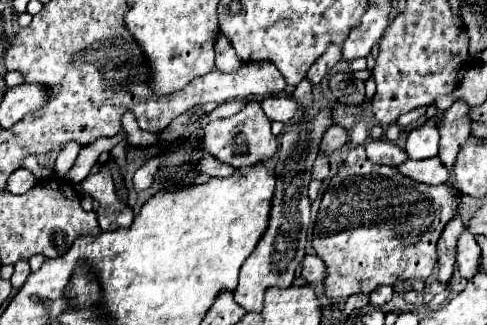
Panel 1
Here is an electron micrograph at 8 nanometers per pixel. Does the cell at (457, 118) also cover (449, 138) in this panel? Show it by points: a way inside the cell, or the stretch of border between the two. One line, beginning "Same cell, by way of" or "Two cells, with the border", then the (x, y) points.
Same cell, by way of (452, 130)

